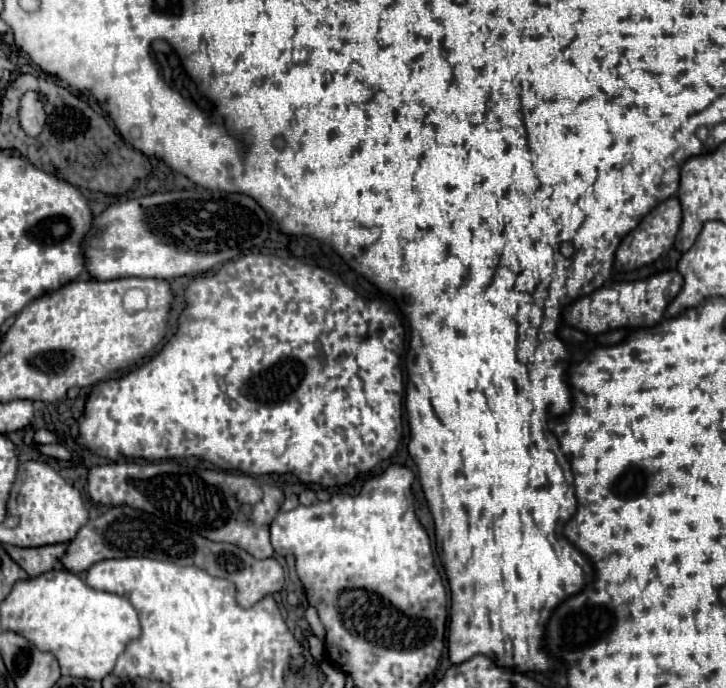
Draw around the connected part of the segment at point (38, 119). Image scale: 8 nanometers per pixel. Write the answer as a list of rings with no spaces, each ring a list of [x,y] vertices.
[[[27,91],[21,99],[21,107],[19,107],[19,117],[21,117],[21,127],[25,129],[27,135],[35,137],[41,133],[43,123],[45,123],[45,111],[43,111],[43,103],[39,101],[35,91]]]

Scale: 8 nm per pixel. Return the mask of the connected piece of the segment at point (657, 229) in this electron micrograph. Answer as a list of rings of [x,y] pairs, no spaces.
[[[669,197],[667,201],[659,203],[639,225],[637,229],[633,229],[619,245],[617,255],[615,255],[615,263],[621,265],[625,271],[633,271],[637,267],[649,265],[653,261],[657,261],[665,251],[669,251],[675,243],[675,235],[679,231],[681,225],[681,205],[677,197]]]

